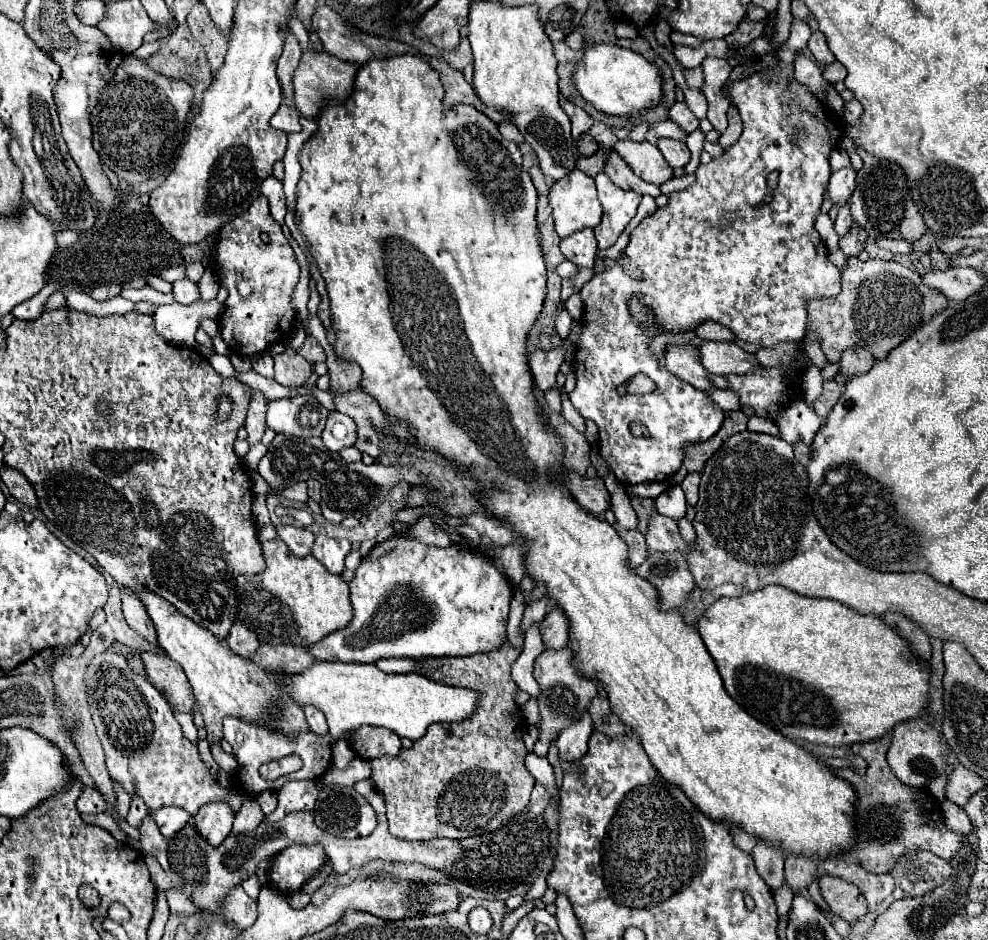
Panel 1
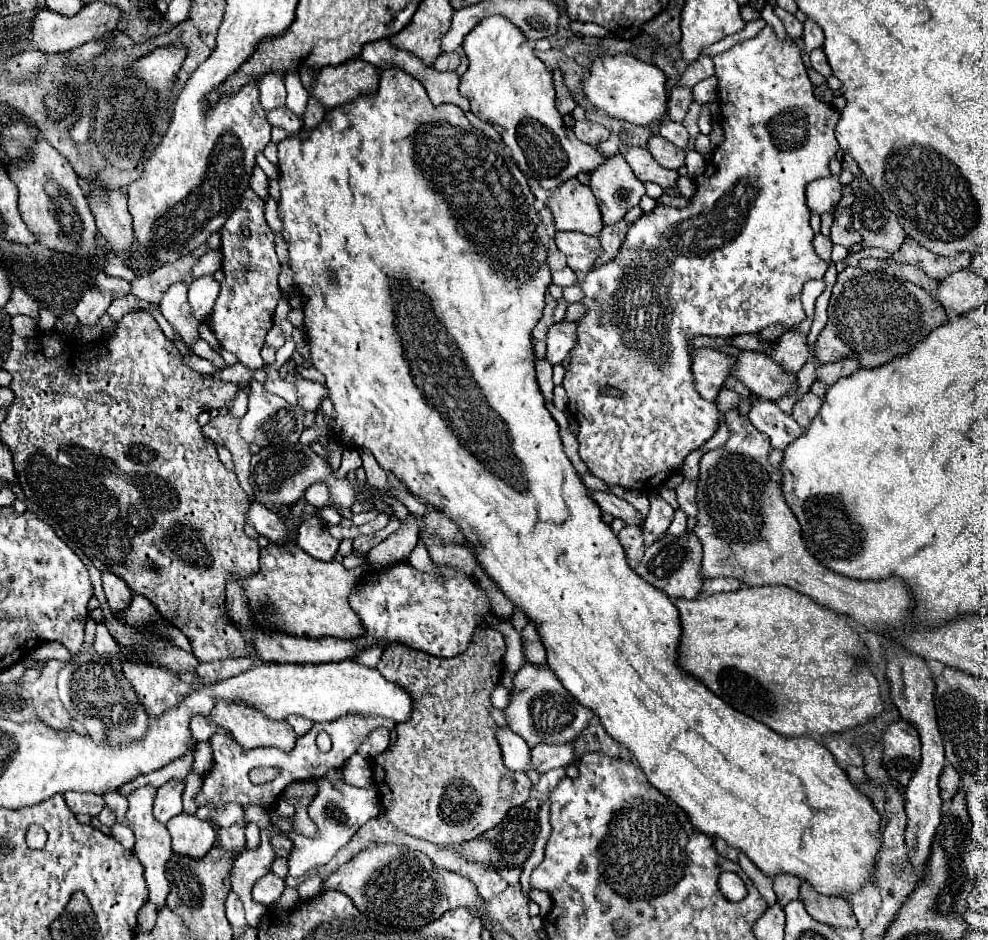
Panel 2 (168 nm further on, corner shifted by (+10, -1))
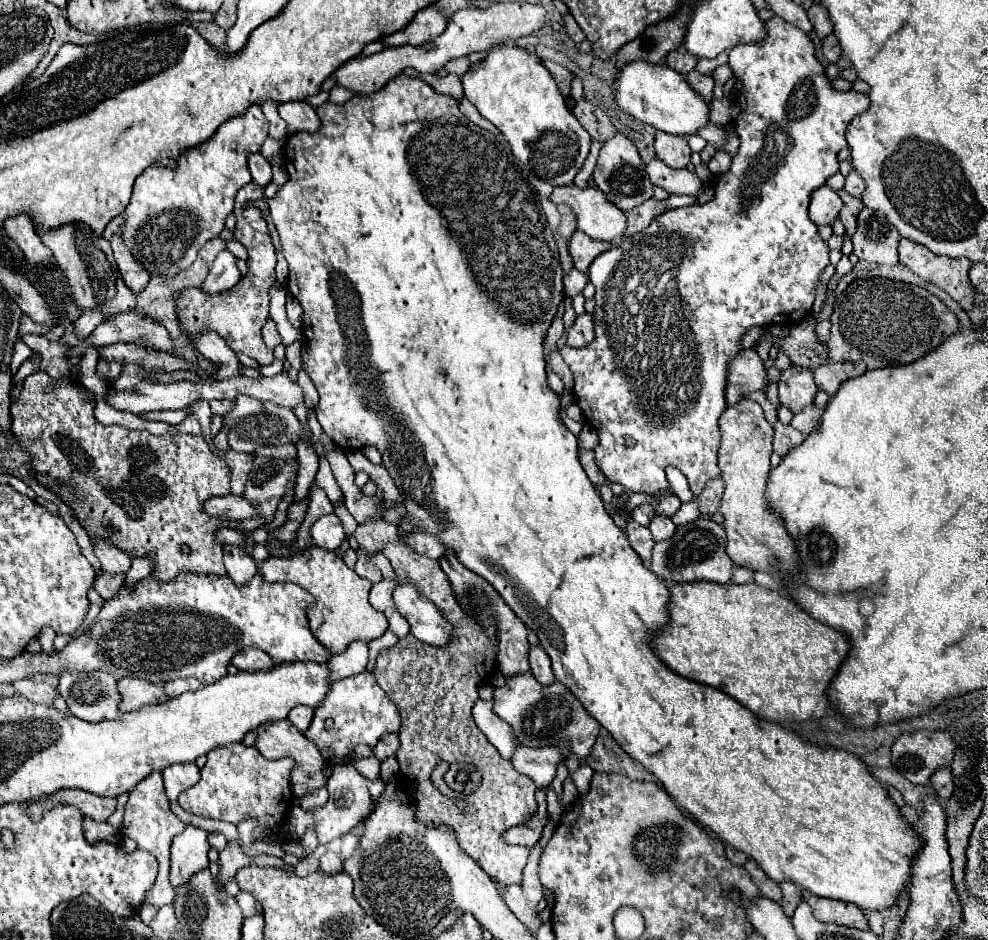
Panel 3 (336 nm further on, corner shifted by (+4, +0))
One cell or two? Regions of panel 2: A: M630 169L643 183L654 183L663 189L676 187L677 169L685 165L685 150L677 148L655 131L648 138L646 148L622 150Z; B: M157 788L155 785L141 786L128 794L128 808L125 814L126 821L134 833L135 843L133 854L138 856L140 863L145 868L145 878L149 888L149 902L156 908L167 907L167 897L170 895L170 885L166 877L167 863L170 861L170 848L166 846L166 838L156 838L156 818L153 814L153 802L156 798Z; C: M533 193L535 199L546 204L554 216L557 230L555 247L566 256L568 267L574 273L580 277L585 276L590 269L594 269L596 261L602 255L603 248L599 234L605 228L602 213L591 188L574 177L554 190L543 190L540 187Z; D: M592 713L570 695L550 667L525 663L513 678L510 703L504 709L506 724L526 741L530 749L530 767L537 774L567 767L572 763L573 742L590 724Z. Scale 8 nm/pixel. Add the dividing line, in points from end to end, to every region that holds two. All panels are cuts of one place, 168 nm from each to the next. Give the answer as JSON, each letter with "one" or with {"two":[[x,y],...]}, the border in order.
{"A":{"two":[[646,148],[662,166],[676,170]]},"B":"one","C":{"two":[[557,231],[580,231],[587,235],[598,237]]},"D":{"two":[[572,744],[541,742],[531,748]]}}

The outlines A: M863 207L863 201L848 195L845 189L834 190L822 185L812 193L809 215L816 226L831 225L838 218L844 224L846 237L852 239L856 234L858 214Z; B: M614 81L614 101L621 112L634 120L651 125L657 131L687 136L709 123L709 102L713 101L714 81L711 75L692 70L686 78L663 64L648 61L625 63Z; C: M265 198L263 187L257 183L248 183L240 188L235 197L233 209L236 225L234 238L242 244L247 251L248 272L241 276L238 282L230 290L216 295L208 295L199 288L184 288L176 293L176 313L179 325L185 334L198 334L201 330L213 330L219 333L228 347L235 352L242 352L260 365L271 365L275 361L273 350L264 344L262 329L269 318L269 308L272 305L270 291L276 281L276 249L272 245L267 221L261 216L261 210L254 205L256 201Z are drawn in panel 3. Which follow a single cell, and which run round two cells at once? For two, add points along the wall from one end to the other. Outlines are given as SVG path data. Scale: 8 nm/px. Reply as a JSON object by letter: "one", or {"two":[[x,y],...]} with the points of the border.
{"A":{"two":[[837,190],[837,195],[842,201],[841,209],[837,214],[838,217]]},"B":{"two":[[685,78],[686,82],[707,103]]},"C":"one"}

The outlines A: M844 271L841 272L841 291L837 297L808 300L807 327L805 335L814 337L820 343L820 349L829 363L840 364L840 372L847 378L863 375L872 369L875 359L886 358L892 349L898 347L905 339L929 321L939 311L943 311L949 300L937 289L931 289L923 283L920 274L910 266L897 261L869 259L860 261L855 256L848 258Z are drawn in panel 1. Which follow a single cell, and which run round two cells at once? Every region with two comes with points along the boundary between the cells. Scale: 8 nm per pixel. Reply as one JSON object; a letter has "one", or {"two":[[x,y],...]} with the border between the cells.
{"A":{"two":[[875,358],[864,345],[852,346],[846,348],[841,353],[840,363]]}}

